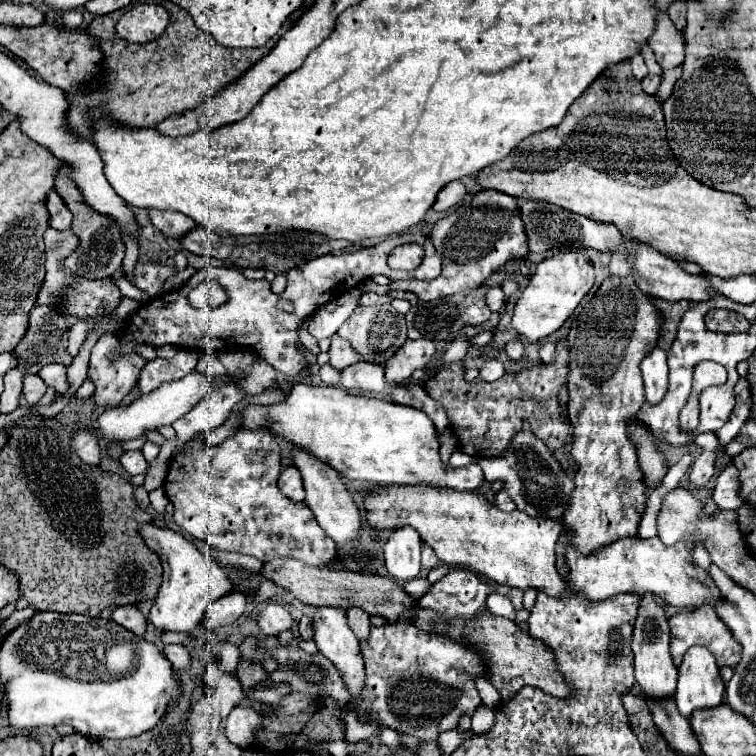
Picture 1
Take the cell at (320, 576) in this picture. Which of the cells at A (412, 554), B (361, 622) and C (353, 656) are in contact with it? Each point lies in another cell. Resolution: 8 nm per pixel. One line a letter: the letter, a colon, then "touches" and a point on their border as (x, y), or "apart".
A: touches (393, 578)
B: touches (360, 608)
C: touches (333, 606)

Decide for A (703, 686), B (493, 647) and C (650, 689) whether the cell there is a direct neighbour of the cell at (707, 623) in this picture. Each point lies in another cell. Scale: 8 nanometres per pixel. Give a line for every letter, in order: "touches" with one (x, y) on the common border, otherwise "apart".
A: touches (706, 648)
B: apart
C: touches (669, 644)

